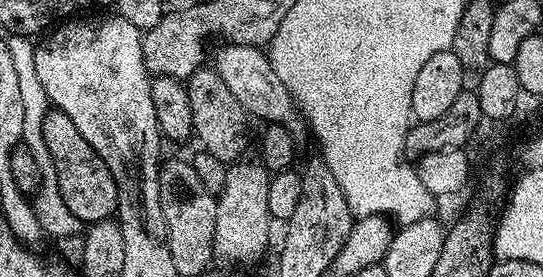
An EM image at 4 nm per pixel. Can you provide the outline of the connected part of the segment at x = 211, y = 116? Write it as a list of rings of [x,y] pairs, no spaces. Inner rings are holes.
[[[203,66],[185,81],[188,106],[192,106],[192,126],[201,147],[223,162],[234,162],[246,148],[246,120],[248,113],[236,102],[232,90],[213,67]]]

